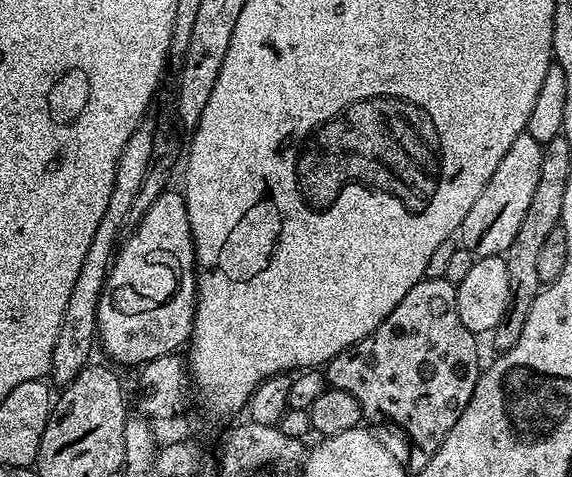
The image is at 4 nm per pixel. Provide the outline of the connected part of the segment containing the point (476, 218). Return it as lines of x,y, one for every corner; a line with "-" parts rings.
519,135
516,143
508,147
508,155
500,159
500,167
492,171
492,179
488,179
484,191
480,191
476,203
472,203
472,211
464,215
460,245
475,258
500,257
512,247
512,239
516,239
516,231
520,231
520,223
524,223
524,215
528,215
536,182
540,179
542,147
536,139
532,139
532,135

